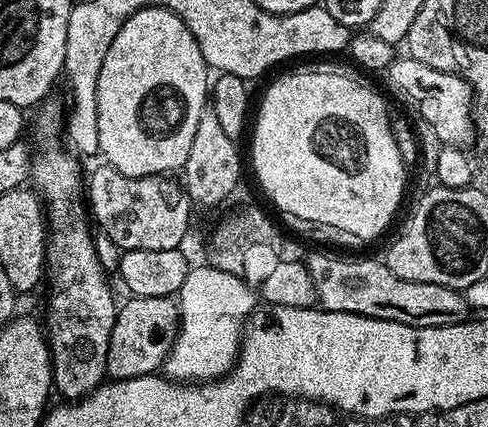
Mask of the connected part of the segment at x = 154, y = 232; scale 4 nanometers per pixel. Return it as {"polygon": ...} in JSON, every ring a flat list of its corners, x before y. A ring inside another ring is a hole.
{"polygon":[[100,164,92,175,87,175,86,206,99,231,110,236,121,252,134,248,174,250,188,234,194,206,179,181,168,181,172,180,158,174,131,178,110,165]]}

